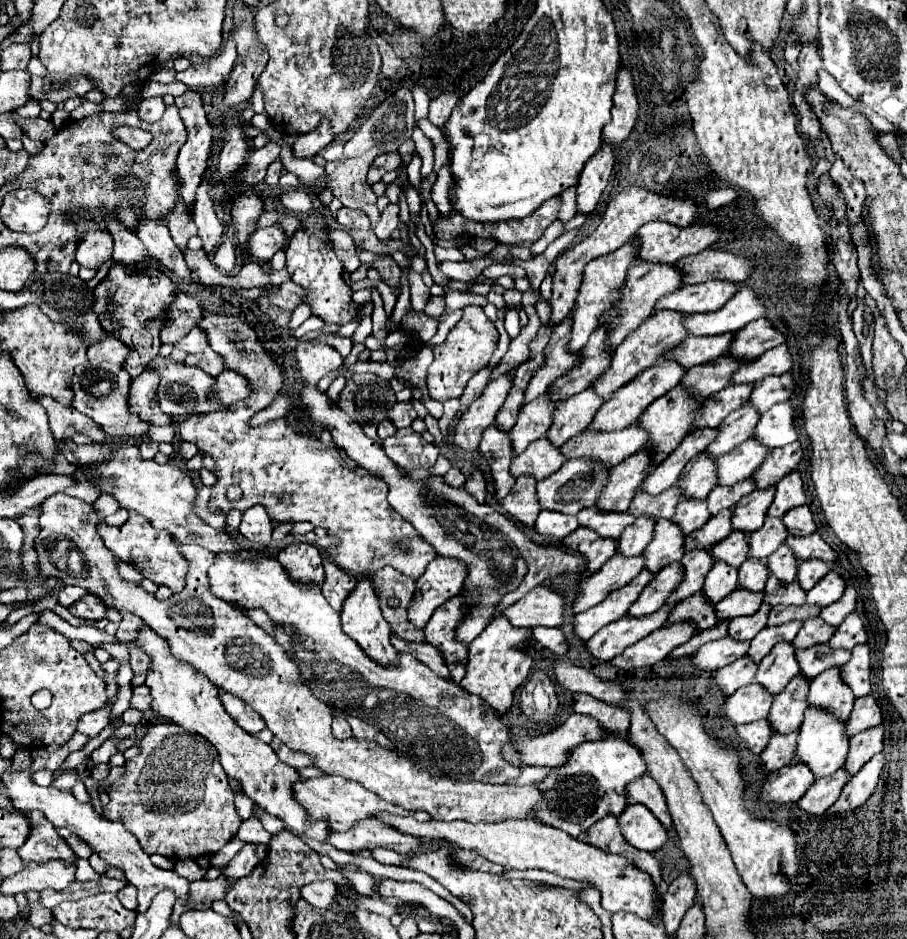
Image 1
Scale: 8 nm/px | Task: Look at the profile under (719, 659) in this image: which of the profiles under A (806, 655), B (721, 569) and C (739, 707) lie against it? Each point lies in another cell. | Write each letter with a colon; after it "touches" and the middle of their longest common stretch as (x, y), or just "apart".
A: apart
B: apart
C: apart

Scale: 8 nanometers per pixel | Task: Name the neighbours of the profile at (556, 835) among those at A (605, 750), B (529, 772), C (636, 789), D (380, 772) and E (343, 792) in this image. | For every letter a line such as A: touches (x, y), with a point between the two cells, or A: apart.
A: touches (557, 828)
B: apart
C: apart
D: touches (482, 821)
E: touches (403, 816)

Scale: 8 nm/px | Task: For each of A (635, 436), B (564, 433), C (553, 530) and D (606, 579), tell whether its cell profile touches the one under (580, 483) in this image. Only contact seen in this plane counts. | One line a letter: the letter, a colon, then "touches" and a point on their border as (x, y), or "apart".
A: touches (590, 458)
B: apart
C: touches (559, 511)
D: apart

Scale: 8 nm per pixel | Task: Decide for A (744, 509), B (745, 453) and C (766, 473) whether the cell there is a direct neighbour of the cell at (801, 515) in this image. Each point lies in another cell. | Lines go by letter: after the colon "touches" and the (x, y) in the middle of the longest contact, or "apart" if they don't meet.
A: apart
B: apart
C: apart

